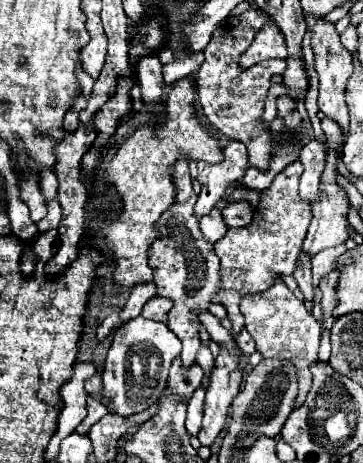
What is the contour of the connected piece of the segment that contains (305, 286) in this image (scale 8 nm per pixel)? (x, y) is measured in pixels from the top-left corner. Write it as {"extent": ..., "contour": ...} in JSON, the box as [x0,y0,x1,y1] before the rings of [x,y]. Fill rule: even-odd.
{"extent":[292,253,314,311],"contour":[[[302,253],[302,261],[300,261],[300,265],[296,267],[296,271],[292,275],[298,281],[298,287],[304,293],[304,305],[310,311],[312,309],[310,301],[314,297],[314,291],[312,291],[314,285],[312,285],[312,257],[308,253]]]}

